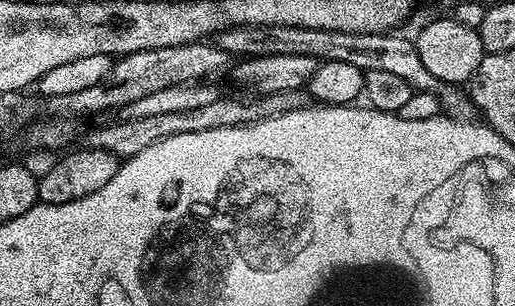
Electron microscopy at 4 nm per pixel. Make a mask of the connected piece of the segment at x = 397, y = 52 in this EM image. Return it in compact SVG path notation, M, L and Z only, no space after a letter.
M231 26L219 35L216 35L215 44L223 52L227 52L234 59L242 58L258 58L259 56L311 56L317 59L318 63L334 62L335 60L343 60L343 64L352 64L355 68L369 71L388 71L394 75L398 75L400 79L405 80L414 91L423 93L433 93L440 97L440 101L447 107L457 106L463 102L463 94L461 94L456 85L441 82L435 76L431 76L431 72L427 72L423 60L419 60L419 52L417 51L416 41L412 37L404 38L401 32L390 32L388 34L372 34L371 32L331 32L327 28L299 28L298 26Z

